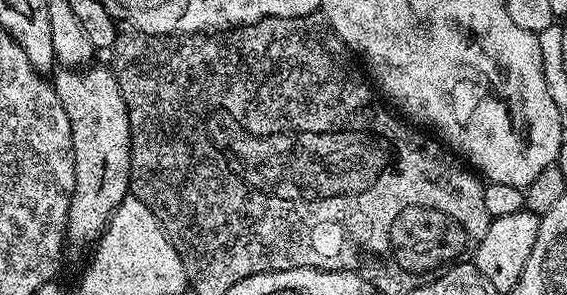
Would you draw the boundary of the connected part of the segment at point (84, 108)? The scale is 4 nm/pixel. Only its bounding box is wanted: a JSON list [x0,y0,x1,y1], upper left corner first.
[51,67,130,244]

